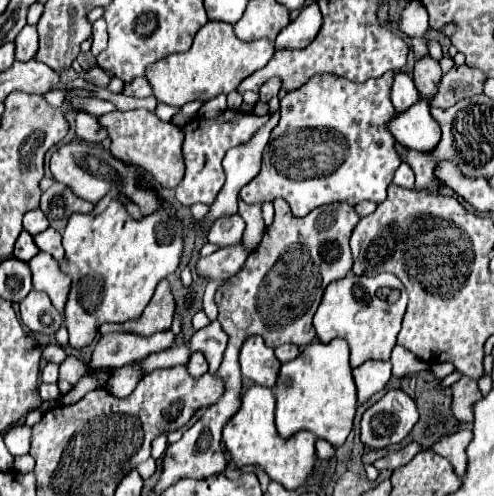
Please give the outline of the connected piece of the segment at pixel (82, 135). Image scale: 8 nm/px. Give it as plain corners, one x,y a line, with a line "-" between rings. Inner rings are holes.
76,114
76,120
74,120
74,128
76,128
76,136
82,140
82,142
102,142
106,138
106,132
98,126
98,118
96,116
90,116
90,114

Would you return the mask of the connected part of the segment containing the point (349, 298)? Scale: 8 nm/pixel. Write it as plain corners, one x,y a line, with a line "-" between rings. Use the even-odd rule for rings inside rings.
350,272
346,278
330,282
326,286
322,302
314,314
316,336
322,342
344,338
350,346
350,366
352,368
360,366
366,360
388,360
396,344
402,316
406,312
406,302
408,302
406,288
394,274
382,272
370,278
370,276
356,276
-
378,288
398,288
400,300
396,304
388,304
380,300
376,296

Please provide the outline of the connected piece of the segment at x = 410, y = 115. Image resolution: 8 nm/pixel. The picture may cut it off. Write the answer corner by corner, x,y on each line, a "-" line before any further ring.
418,100
408,110
392,116
388,120
388,132
398,144
412,150
432,150
440,138
438,124
434,124
426,100

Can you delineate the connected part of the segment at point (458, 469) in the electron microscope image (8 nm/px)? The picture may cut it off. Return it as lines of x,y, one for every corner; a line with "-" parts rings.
458,430
454,434
442,436
436,444
430,446
430,450
444,456
452,464
456,476
462,478
462,474
466,472
466,454
464,454
464,450
470,444
470,438
472,438
470,430

